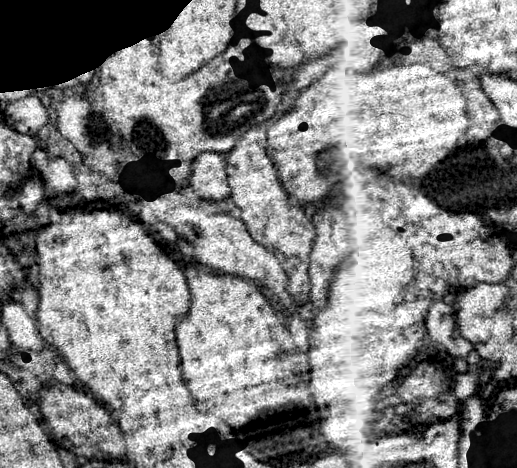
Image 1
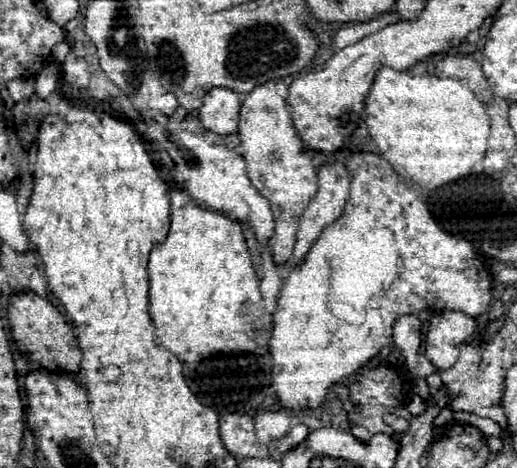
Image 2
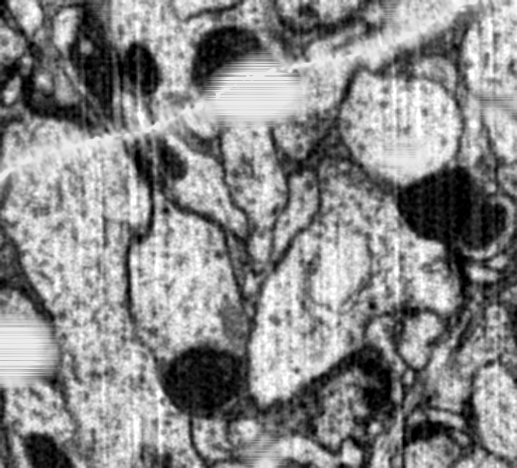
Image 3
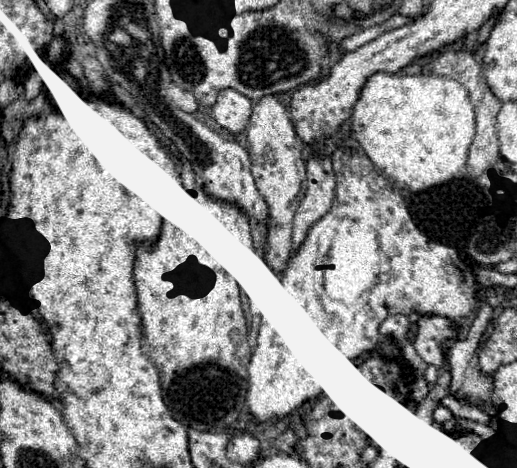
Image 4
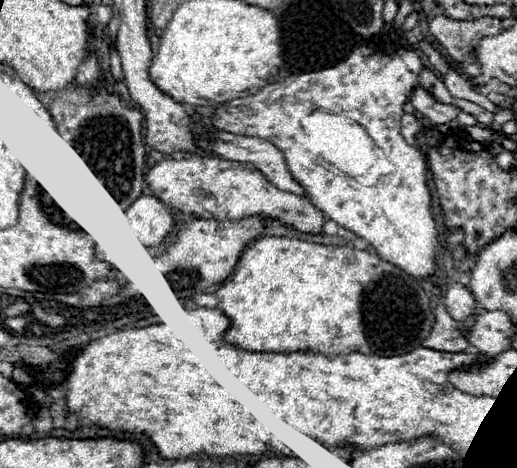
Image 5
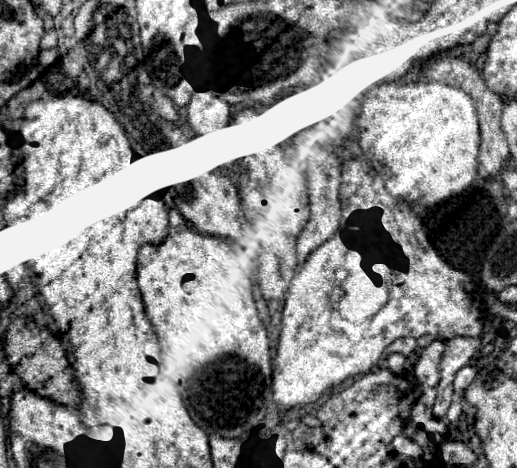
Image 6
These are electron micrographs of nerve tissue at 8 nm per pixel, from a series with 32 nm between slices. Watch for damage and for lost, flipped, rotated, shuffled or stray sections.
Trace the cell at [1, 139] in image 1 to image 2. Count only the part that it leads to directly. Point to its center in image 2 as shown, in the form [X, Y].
[15, 34]

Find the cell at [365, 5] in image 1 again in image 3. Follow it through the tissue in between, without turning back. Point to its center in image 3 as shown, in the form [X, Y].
[374, 14]

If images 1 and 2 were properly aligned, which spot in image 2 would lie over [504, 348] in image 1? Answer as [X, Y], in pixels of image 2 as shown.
[465, 380]

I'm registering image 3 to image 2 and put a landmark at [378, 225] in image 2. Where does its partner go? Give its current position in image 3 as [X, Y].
[350, 230]

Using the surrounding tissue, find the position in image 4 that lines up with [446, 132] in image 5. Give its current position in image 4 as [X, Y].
[407, 360]

